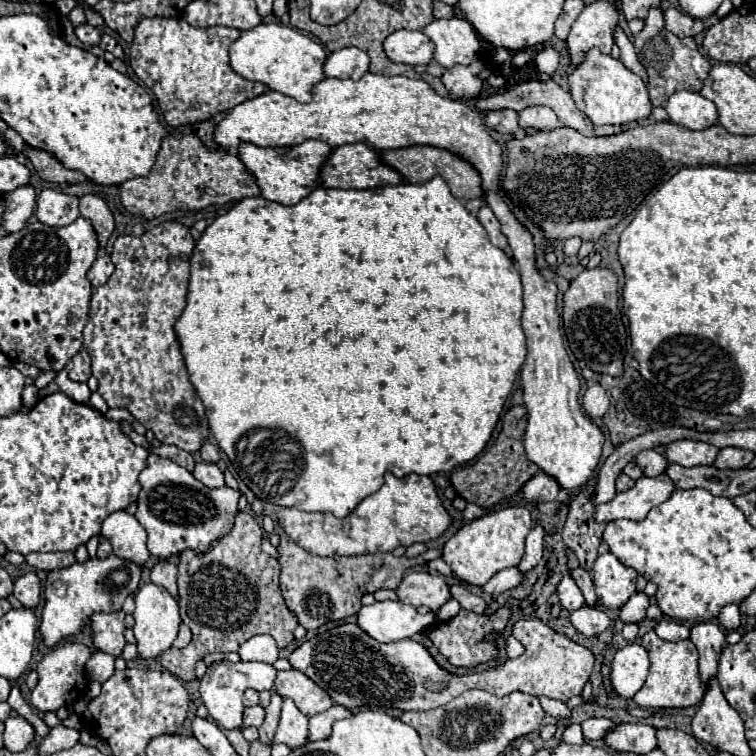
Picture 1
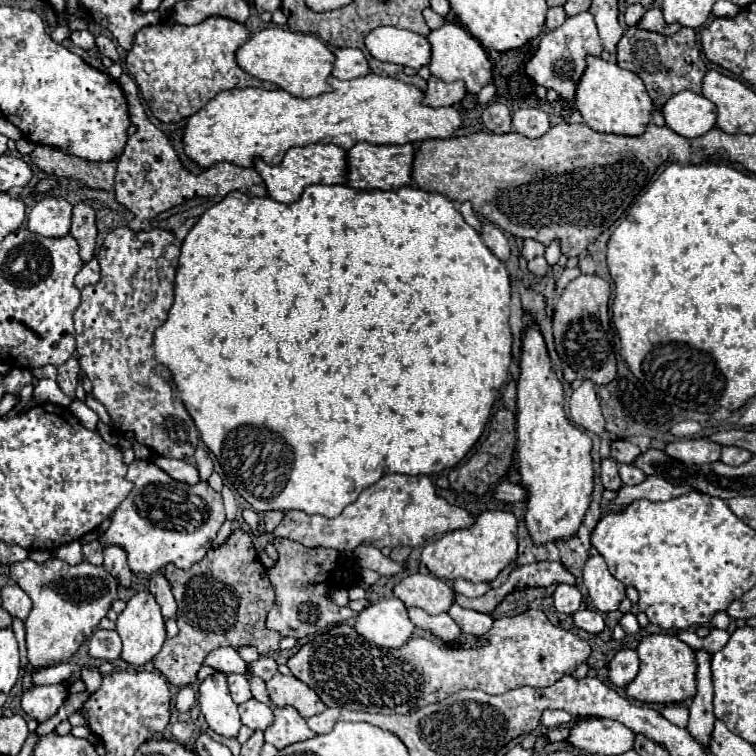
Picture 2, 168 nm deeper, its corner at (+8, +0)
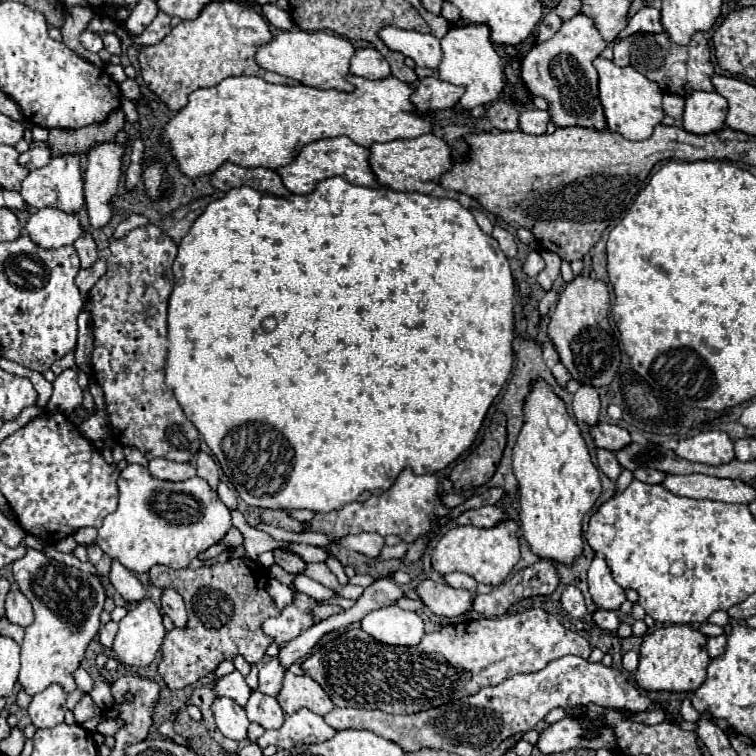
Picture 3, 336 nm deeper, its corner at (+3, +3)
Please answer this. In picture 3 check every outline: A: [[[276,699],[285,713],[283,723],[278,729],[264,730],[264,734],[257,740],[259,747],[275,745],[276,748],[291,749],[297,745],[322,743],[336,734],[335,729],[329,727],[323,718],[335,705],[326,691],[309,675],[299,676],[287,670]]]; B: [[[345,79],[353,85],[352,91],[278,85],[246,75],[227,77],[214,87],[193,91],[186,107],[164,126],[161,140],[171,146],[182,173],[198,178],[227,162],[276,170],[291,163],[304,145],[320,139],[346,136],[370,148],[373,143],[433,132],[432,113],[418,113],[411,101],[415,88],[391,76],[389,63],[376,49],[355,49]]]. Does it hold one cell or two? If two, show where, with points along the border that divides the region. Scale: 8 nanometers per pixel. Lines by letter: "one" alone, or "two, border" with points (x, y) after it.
A: two, border (285, 714), (304, 707), (322, 716)
B: two, border (349, 74), (364, 76), (370, 79), (390, 76)

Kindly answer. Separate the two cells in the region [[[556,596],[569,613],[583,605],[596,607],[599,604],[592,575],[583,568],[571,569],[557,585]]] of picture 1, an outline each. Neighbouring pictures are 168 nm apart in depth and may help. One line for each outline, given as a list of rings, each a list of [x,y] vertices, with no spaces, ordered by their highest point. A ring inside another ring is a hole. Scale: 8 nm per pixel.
[[[583,568],[571,569],[568,575],[571,575],[571,577],[574,578],[576,586],[578,586],[579,590],[583,593],[586,605],[596,607],[599,604],[599,601],[595,591],[593,578],[592,575],[589,574],[589,571],[584,570]]]
[[[566,575],[561,578],[559,585],[557,585],[556,596],[558,596],[561,606],[567,609],[569,613],[586,605],[583,593],[576,586],[574,578],[571,575]]]

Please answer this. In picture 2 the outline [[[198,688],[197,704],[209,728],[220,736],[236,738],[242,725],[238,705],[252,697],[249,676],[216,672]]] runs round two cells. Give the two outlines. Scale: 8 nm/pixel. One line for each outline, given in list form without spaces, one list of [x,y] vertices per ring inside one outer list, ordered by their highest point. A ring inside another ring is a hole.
[[[216,672],[198,687],[198,701],[200,711],[209,728],[226,738],[236,738],[241,728],[238,704],[235,704],[224,672]]]
[[[225,673],[229,693],[231,694],[235,704],[241,705],[251,699],[250,679],[247,675]]]

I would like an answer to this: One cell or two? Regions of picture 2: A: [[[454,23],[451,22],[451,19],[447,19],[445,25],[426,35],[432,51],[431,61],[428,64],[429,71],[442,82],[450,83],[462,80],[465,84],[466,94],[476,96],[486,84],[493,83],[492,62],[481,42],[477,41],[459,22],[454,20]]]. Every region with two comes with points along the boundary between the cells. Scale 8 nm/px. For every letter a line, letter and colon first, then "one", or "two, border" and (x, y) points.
A: one

